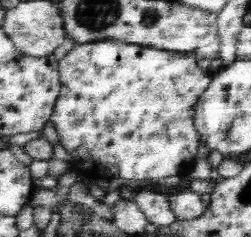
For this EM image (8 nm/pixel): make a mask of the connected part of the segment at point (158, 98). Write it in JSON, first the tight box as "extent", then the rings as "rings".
{"extent":[50,40,212,183],"rings":[[[115,40],[77,43],[71,48],[58,61],[62,88],[50,117],[71,168],[91,179],[119,178],[139,182],[160,180],[163,183],[165,178],[189,174],[200,145],[193,129],[193,106],[212,79],[211,72],[201,70],[197,60],[191,53],[141,48]]]}

